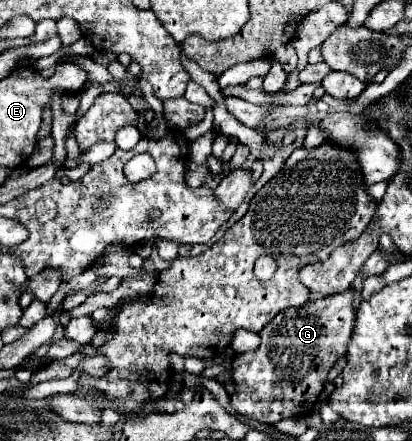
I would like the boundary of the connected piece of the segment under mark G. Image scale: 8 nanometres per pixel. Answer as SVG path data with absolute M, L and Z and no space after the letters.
M353 289L277 315L277 319L259 333L259 349L241 353L233 359L231 379L235 383L235 393L229 397L231 407L239 415L265 425L275 425L281 419L305 417L311 413L313 403L323 391L329 369L347 351L353 323Z

